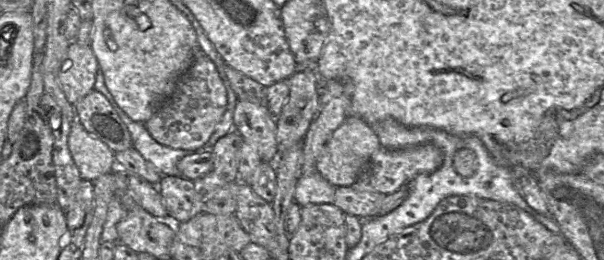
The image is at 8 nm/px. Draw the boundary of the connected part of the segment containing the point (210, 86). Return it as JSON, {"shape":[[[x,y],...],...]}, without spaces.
{"shape":[[[198,47],[190,68],[180,77],[172,95],[146,121],[145,127],[158,143],[173,148],[196,151],[214,132],[227,106],[227,91],[215,63]]]}

